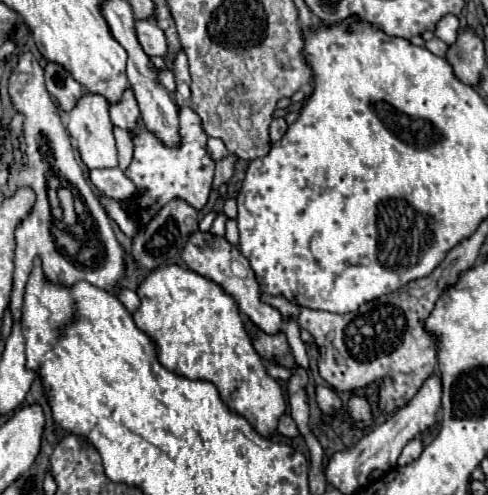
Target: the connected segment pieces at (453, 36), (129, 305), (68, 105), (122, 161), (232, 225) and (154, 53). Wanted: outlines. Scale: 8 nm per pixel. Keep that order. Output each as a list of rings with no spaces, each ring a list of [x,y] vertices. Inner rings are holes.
[[[445,15],[435,29],[435,37],[439,37],[441,41],[445,41],[447,45],[453,45],[457,41],[459,35],[459,19],[455,15]]]
[[[123,289],[119,293],[119,301],[125,305],[125,309],[133,315],[137,309],[139,309],[139,295],[135,291],[129,291],[129,289]]]
[[[47,63],[45,81],[47,81],[47,91],[57,99],[63,111],[71,111],[83,97],[83,87],[75,83],[75,79],[71,79],[71,75],[67,75],[67,71],[63,71],[63,67],[55,63]]]
[[[115,127],[115,139],[117,139],[117,151],[119,151],[119,169],[125,171],[133,159],[133,141],[127,131]]]
[[[227,219],[225,238],[232,245],[239,246],[239,231],[236,220]]]
[[[137,21],[135,23],[135,31],[137,31],[137,39],[143,47],[143,51],[149,57],[165,57],[169,51],[165,33],[155,25],[155,21]]]

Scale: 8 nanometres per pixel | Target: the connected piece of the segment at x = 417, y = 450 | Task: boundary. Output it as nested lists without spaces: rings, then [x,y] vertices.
[[[413,439],[413,441],[407,443],[407,447],[403,449],[403,453],[401,453],[401,457],[399,457],[399,465],[407,465],[407,463],[415,461],[415,459],[421,455],[421,451],[423,451],[421,441],[419,441],[419,439]]]

